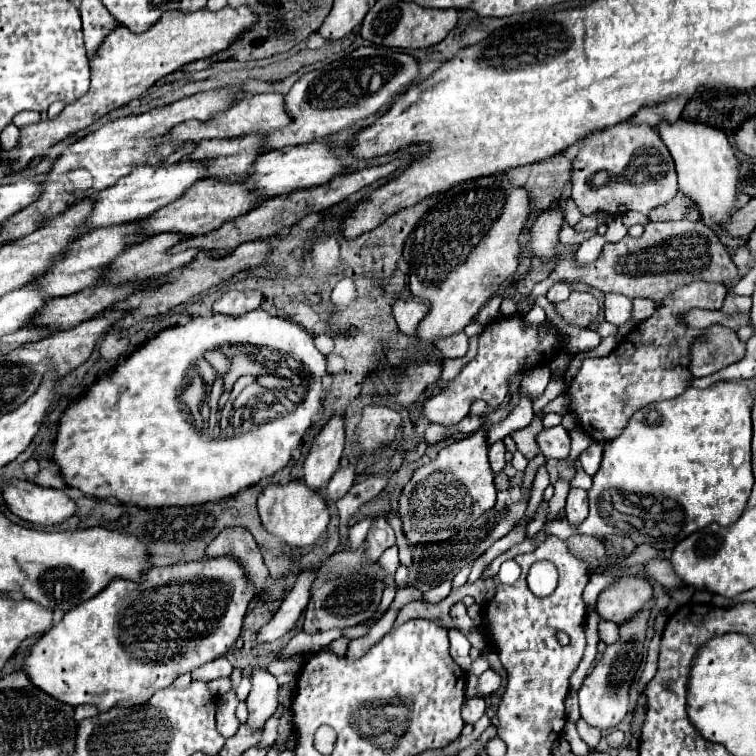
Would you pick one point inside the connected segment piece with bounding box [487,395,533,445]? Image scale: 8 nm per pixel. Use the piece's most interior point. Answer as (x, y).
(521, 416)

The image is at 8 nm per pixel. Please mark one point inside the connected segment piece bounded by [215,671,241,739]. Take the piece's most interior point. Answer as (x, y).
(227, 723)

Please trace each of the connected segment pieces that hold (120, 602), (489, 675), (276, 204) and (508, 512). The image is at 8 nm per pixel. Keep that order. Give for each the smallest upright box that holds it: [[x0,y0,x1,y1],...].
[[23,557,253,711],[477,669,501,699],[177,157,403,255],[409,485,531,591]]

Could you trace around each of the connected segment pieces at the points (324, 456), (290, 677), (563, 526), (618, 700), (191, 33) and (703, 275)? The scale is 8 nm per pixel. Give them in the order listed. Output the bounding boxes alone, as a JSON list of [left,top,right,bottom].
[[303,415,345,491],[267,655,303,683],[545,381,753,551],[579,603,651,731],[19,5,255,157],[527,221,737,301]]

